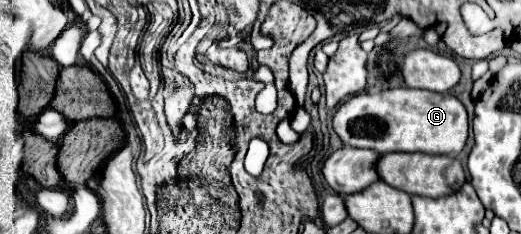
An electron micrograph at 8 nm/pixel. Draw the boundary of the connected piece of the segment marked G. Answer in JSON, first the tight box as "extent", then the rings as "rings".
{"extent":[332,87,468,155],"rings":[[[408,87],[382,93],[358,93],[336,107],[332,129],[344,145],[372,149],[376,153],[422,151],[430,155],[458,155],[468,139],[468,115],[452,95],[416,91]]]}

